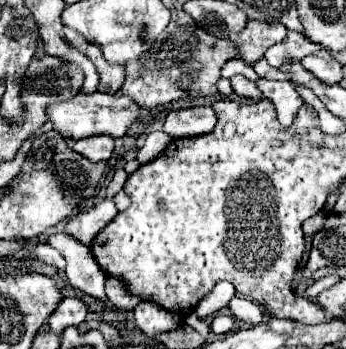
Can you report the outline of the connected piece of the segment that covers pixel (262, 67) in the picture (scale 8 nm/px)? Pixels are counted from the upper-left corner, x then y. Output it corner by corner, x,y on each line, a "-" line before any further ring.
264,57
258,59
252,67
254,67
254,71
256,71
262,79
288,79
288,75
284,75
284,73
280,73
280,71
276,71
274,67
270,67

